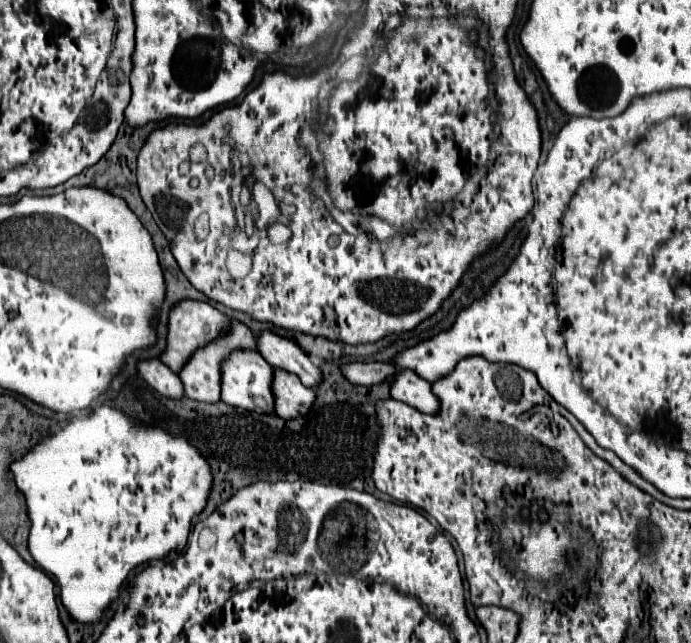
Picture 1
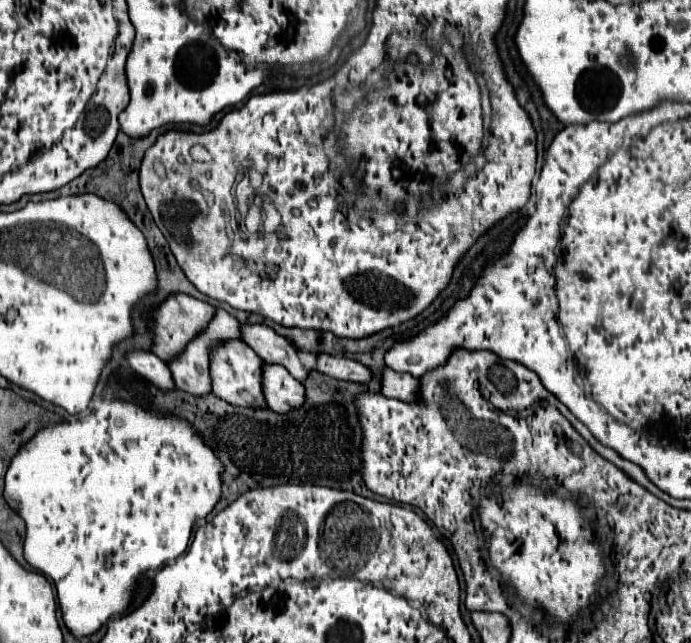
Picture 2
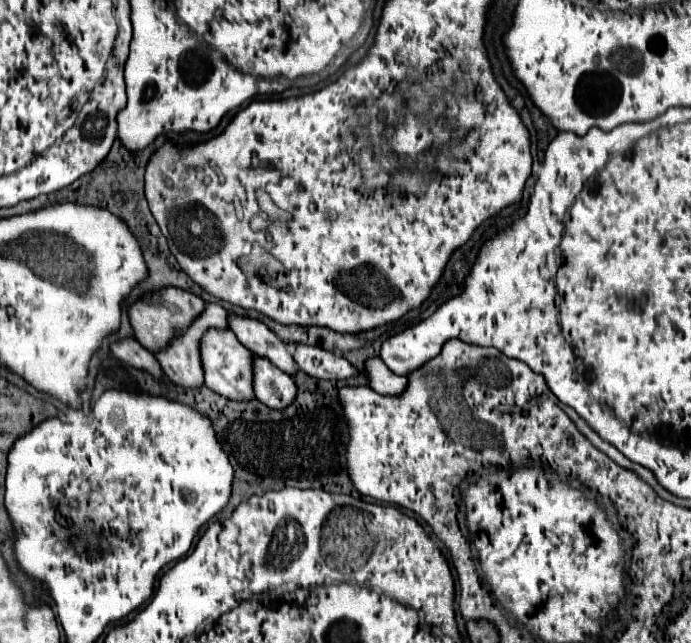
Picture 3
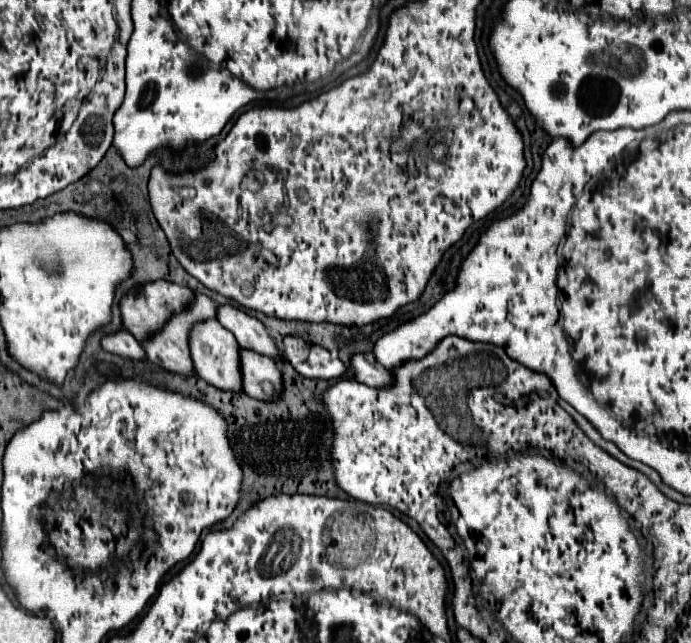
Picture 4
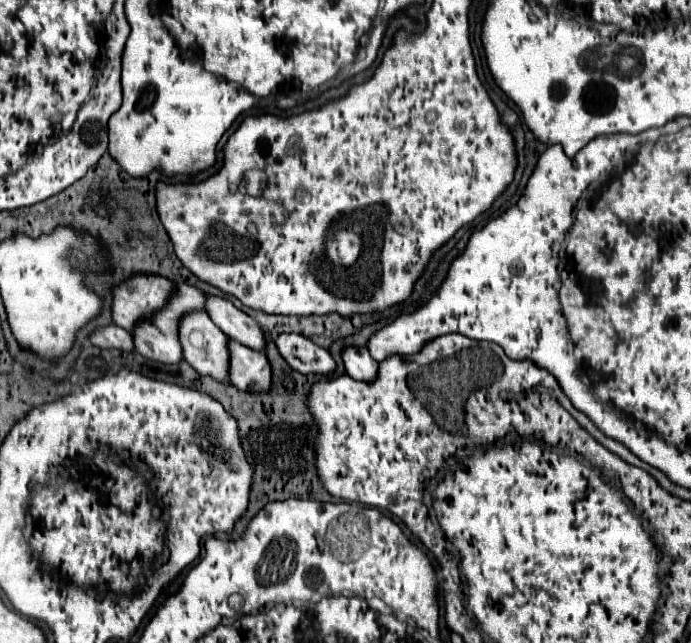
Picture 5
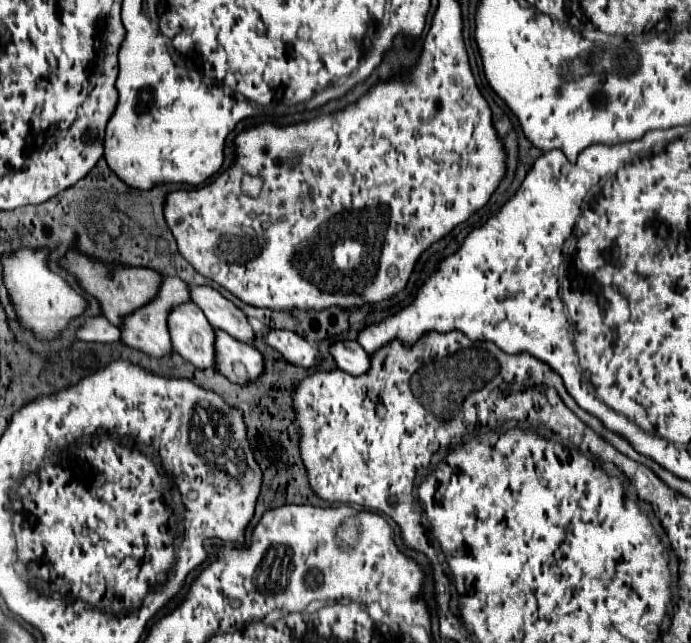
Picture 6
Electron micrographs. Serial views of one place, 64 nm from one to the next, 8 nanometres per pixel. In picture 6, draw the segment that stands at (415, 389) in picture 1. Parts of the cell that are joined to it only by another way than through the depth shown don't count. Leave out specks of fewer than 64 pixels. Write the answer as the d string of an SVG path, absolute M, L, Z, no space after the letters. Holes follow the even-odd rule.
M352 340L334 342L330 344L330 354L336 366L348 374L364 374L370 368L370 362L368 362L370 358L362 350L362 346L358 346L358 342L352 342Z

